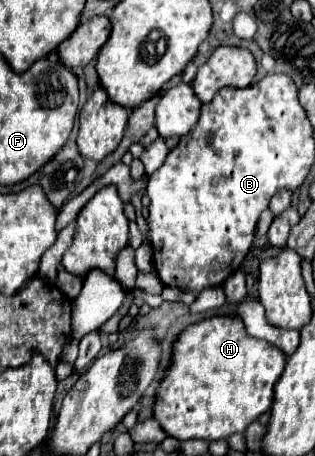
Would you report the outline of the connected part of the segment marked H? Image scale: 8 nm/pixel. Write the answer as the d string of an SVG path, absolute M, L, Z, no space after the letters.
M211 316L183 330L173 346L173 362L157 390L153 408L161 428L177 440L225 440L231 434L243 434L273 404L273 386L285 370L287 356L277 346L247 334L239 316Z

